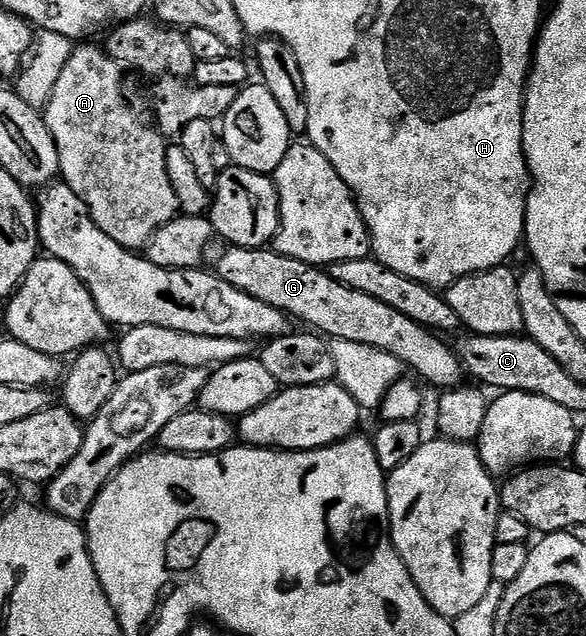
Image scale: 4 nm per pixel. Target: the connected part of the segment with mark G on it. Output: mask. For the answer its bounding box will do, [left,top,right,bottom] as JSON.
[215,247,467,391]

